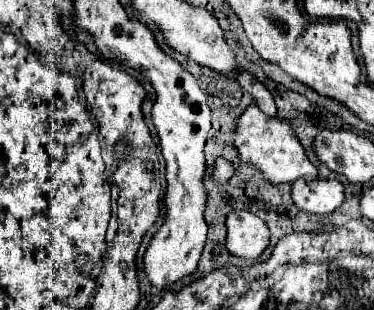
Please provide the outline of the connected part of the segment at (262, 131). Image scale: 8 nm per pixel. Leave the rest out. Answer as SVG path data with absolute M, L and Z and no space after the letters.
M256 102L250 104L246 108L246 112L238 118L236 132L234 132L234 144L236 144L240 158L244 162L250 162L258 170L262 170L266 180L270 180L274 184L294 182L298 178L304 178L310 182L310 180L316 180L316 176L318 176L318 168L308 158L304 146L300 144L300 140L296 136L294 126L280 116L274 116L274 118L264 116L264 112L260 112Z

